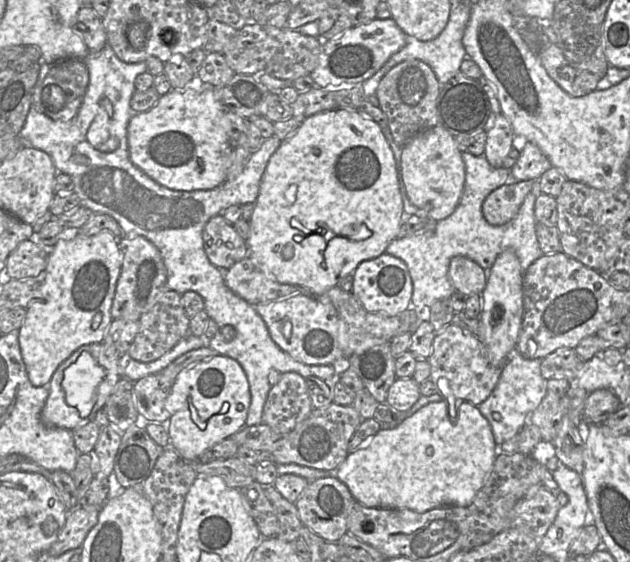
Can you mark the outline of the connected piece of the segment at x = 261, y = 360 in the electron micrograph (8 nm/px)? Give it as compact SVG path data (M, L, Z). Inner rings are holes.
M107 43L102 51L89 53L85 60L89 71L89 83L82 104L77 115L68 122L55 121L39 112L31 105L25 124L20 133L20 138L25 145L32 146L48 153L58 172L68 174L73 182L73 191L79 198L81 206L87 207L93 213L107 214L113 217L119 224L123 235L129 238L143 236L153 243L163 259L167 281L166 286L183 294L187 291L197 292L205 302L205 311L210 319L217 323L217 331L210 341L210 348L217 354L228 356L236 360L243 368L250 390L250 406L246 419L246 426L254 426L262 423L262 413L270 390L268 375L272 369L280 374L296 372L307 378L316 376L333 391L338 376L334 374L333 364L330 365L306 365L294 360L284 352L270 337L268 328L256 312L254 307L229 289L224 281L225 273L214 266L208 259L202 239L203 228L215 215L233 204L246 204L255 202L259 193L262 175L272 154L279 147L281 141L276 136L265 139L259 149L255 151L242 173L233 181L224 181L221 185L209 190L179 191L169 189L145 174L135 166L129 157L127 142L127 126L133 112L130 107L131 98L136 91L136 77L147 71L146 62L126 63L120 60L112 47Z

